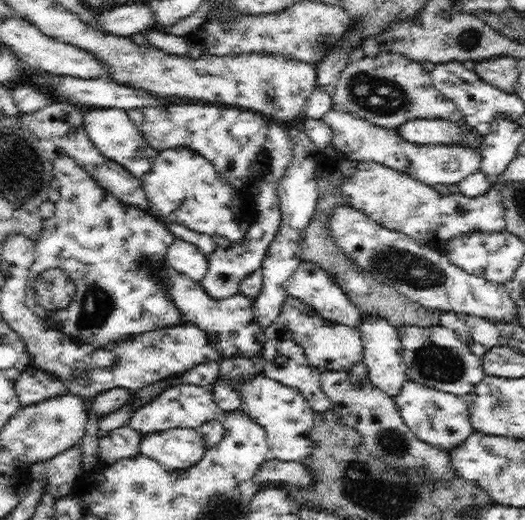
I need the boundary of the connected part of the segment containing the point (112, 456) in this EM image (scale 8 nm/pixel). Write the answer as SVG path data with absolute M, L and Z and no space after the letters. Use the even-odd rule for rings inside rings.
M128 426L109 431L100 439L99 455L102 464L108 465L120 459L135 457L140 453L139 444L143 436Z

